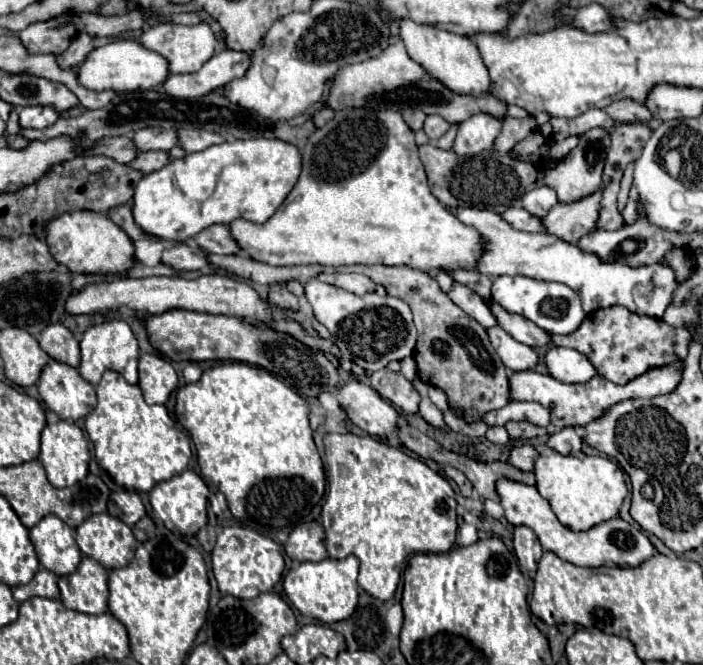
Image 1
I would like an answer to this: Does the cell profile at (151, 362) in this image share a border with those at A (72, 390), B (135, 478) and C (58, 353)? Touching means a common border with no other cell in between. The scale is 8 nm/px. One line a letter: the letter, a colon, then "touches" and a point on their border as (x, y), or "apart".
A: apart
B: touches (145, 400)
C: apart

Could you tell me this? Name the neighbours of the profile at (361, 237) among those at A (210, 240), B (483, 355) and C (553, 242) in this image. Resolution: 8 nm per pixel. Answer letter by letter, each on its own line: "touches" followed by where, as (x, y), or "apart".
A: touches (235, 238)
B: touches (399, 267)
C: touches (476, 230)

